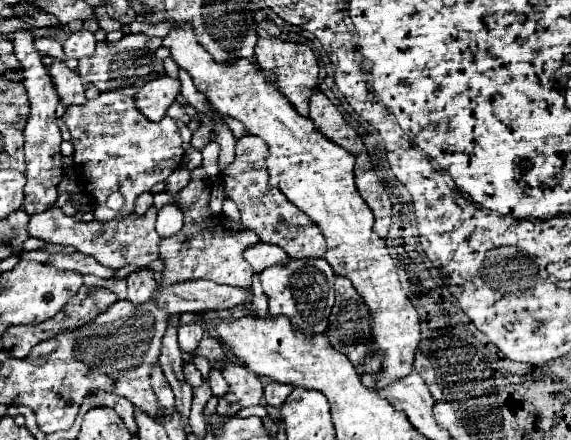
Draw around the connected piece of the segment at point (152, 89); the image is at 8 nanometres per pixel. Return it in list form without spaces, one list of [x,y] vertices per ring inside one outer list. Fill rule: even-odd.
[[[162,75],[154,81],[148,81],[136,93],[136,105],[150,121],[160,121],[166,115],[168,107],[176,101],[178,93],[180,93],[180,79]]]

